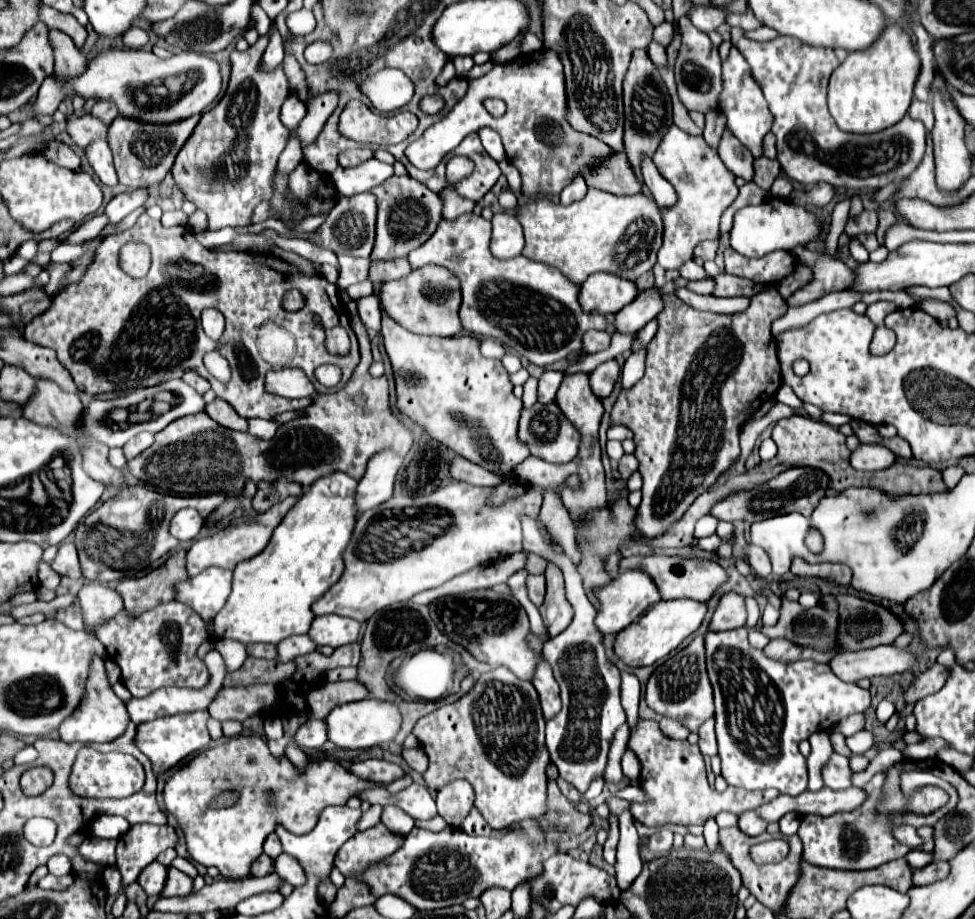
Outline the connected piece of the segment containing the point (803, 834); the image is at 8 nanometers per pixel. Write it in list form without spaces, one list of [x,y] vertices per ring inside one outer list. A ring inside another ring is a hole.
[[[920,771],[913,777],[913,792],[919,787],[924,785],[937,785],[942,788],[949,795],[948,803],[935,811],[934,813],[922,816],[911,813],[903,814],[902,816],[888,820],[880,815],[872,815],[876,813],[874,807],[880,801],[880,787],[884,783],[880,783],[880,773],[874,775],[872,781],[864,787],[864,791],[868,793],[868,801],[858,807],[852,813],[834,813],[830,817],[818,817],[818,815],[804,815],[798,835],[804,843],[804,853],[802,859],[810,865],[816,867],[826,867],[826,869],[874,869],[880,867],[888,861],[900,859],[904,857],[910,847],[898,843],[892,833],[890,833],[890,825],[908,824],[918,829],[922,826],[934,826],[940,819],[952,813],[958,803],[958,793],[954,786],[950,785],[947,781],[935,776],[932,772]]]

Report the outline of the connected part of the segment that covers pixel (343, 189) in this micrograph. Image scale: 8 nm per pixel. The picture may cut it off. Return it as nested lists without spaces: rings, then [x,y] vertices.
[[[368,159],[350,169],[338,167],[332,173],[332,181],[334,181],[336,189],[346,197],[370,191],[372,187],[380,185],[388,177],[392,177],[392,165],[382,163],[378,159]]]

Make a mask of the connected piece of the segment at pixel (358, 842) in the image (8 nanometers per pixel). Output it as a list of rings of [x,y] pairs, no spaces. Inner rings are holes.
[[[378,823],[362,833],[356,833],[352,841],[346,841],[346,845],[336,855],[334,863],[344,877],[350,877],[366,869],[370,863],[376,863],[392,855],[396,849],[400,849],[402,843],[404,843],[402,835],[396,835],[388,831],[382,823]]]

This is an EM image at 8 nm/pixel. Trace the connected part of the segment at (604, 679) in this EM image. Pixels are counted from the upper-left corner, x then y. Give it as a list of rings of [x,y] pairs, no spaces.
[[[522,515],[520,521],[524,533],[524,549],[540,557],[548,557],[564,571],[566,597],[574,609],[574,619],[568,625],[568,629],[548,639],[548,643],[542,649],[544,659],[550,663],[554,679],[560,685],[560,697],[562,697],[562,711],[552,721],[546,723],[546,747],[550,751],[552,763],[560,771],[560,777],[572,783],[580,793],[584,793],[590,787],[590,781],[596,775],[604,773],[612,737],[616,729],[626,723],[626,713],[620,703],[620,671],[604,655],[604,647],[600,641],[602,635],[596,633],[594,627],[596,609],[592,607],[582,589],[576,565],[572,565],[568,557],[558,555],[550,549],[550,545],[540,535],[536,519]]]

